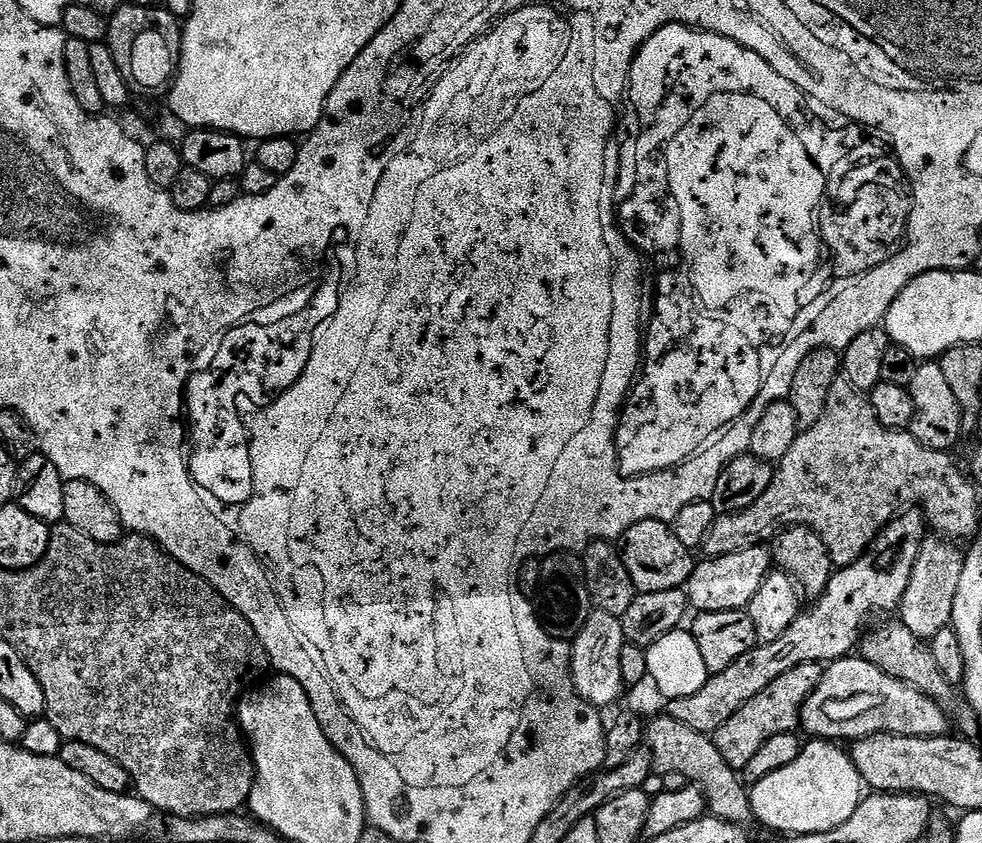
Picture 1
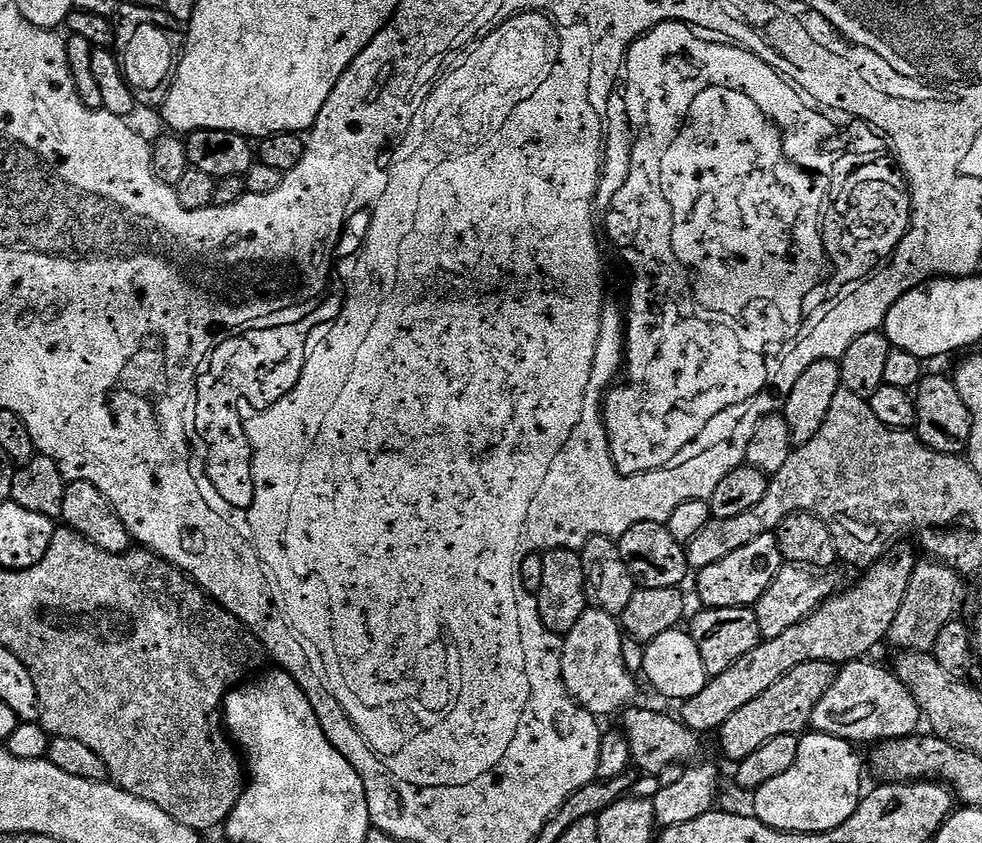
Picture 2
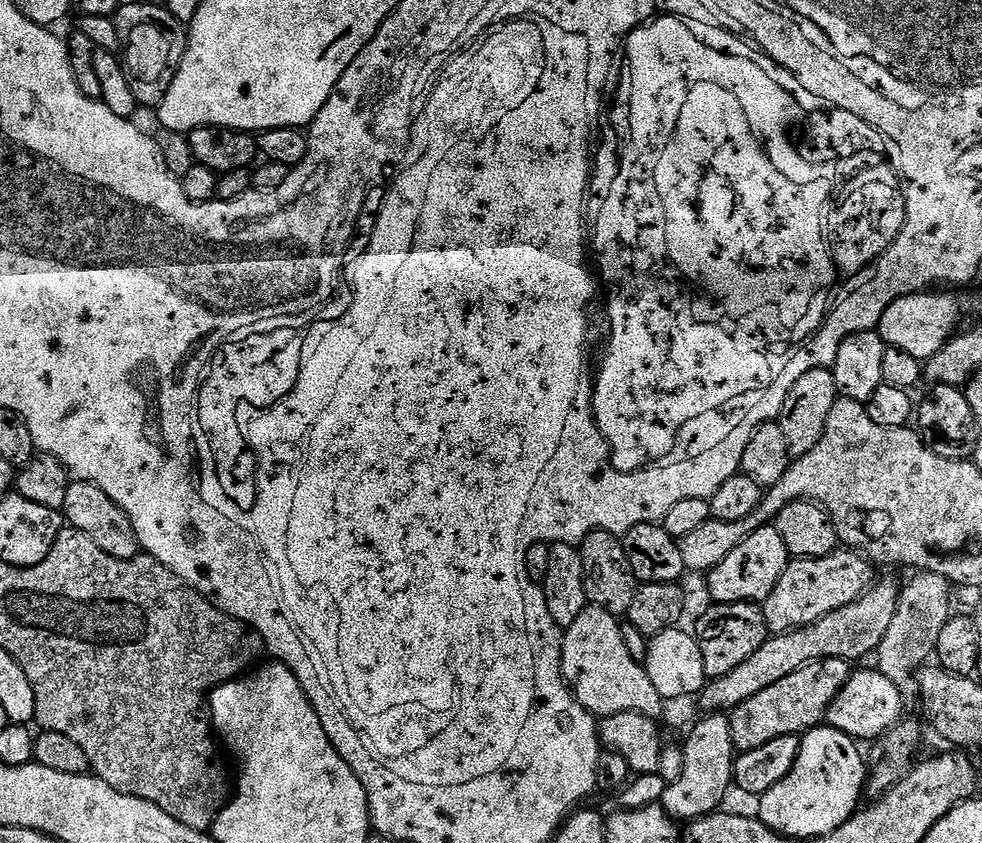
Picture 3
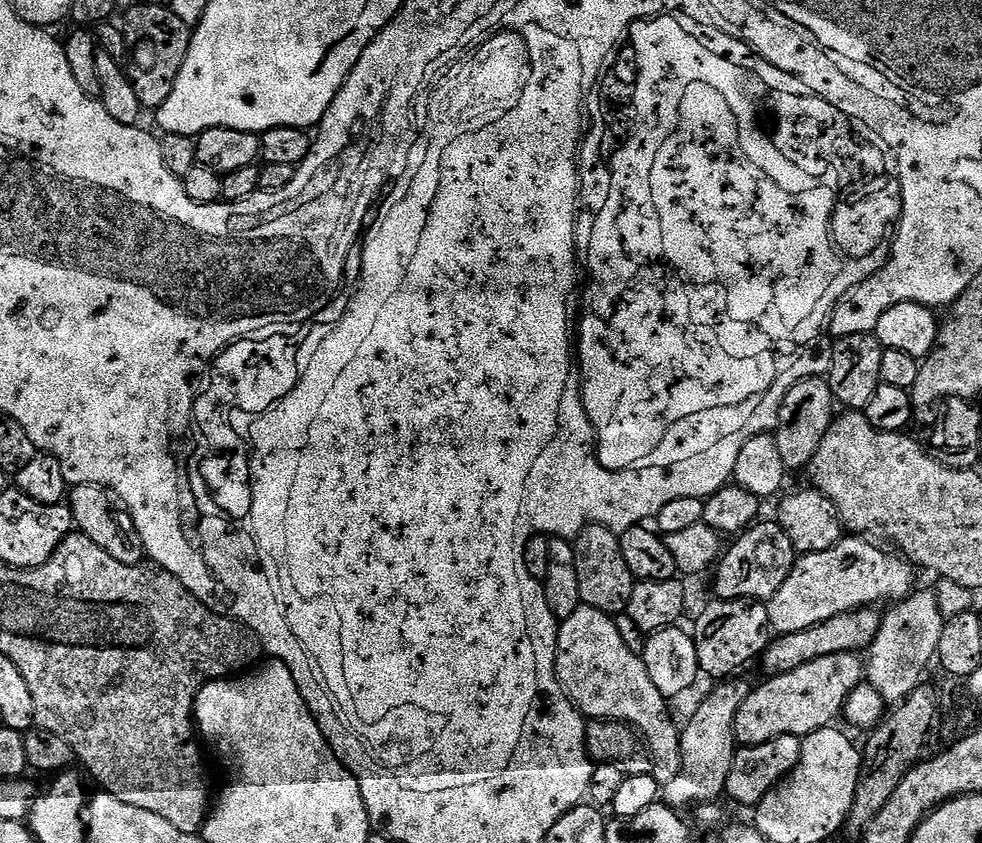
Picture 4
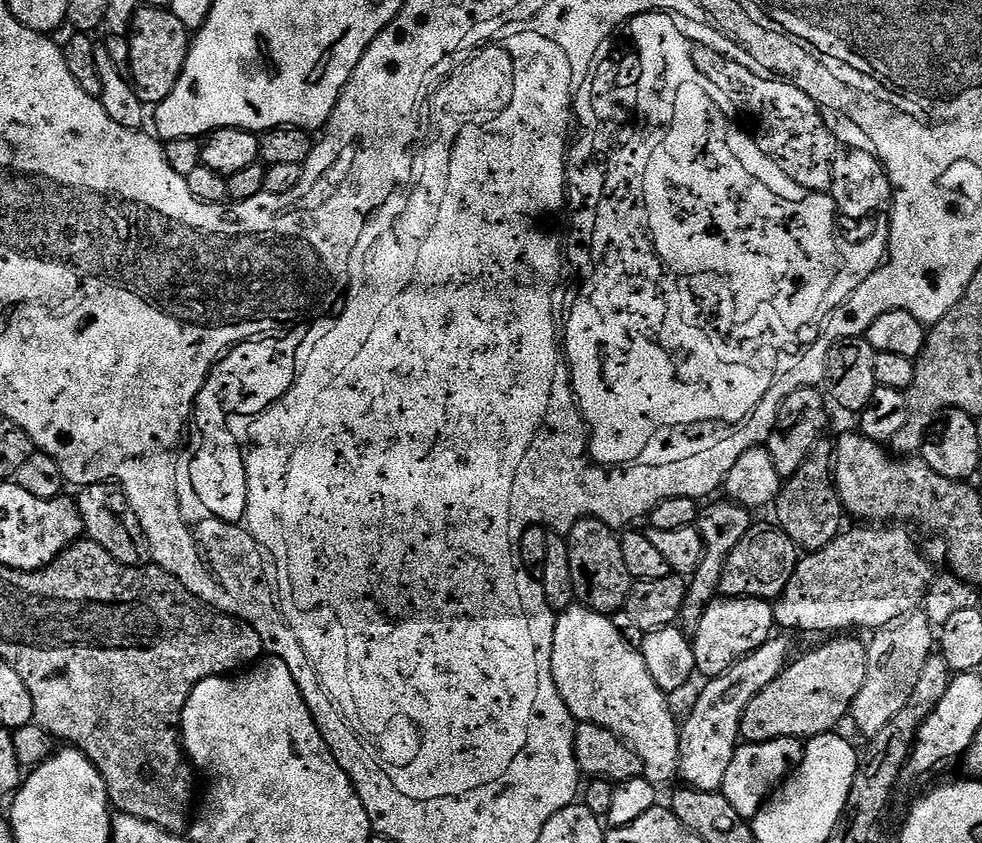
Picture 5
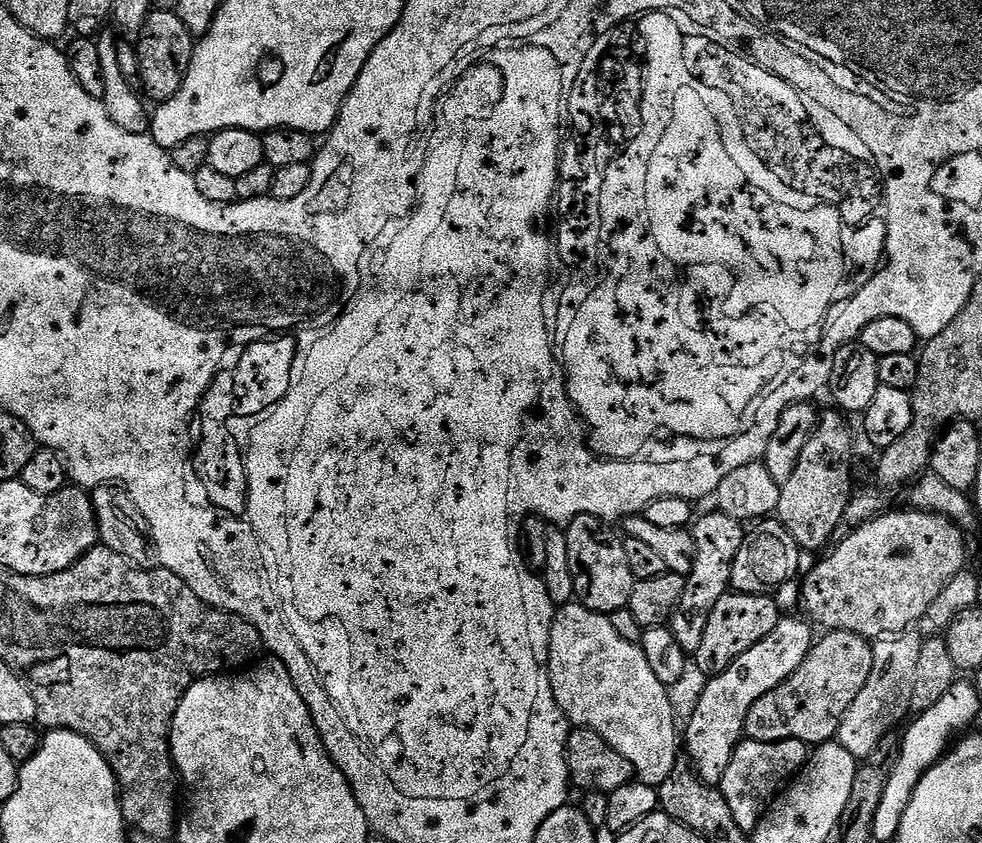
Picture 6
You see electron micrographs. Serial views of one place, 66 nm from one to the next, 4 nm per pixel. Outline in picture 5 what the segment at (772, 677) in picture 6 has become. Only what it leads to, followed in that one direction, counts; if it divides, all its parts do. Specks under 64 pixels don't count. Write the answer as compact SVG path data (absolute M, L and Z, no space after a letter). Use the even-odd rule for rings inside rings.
M784 634L773 635L772 639L767 640L746 658L739 660L730 670L720 676L711 677L705 683L708 685L701 690L692 713L685 720L683 717L678 776L687 787L711 792L721 791L730 760L734 758L741 743L740 723L746 706L750 706L750 698L766 690L766 686L770 686L770 682L774 682L774 678L778 678L778 674L782 674L790 663L790 657L793 655L792 644L780 635Z

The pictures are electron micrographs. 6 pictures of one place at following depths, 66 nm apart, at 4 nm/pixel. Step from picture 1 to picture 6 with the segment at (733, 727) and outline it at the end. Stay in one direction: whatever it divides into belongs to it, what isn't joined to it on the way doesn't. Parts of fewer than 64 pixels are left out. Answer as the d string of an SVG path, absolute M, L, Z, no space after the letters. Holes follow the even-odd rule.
M828 630L824 637L813 643L802 666L786 678L770 694L762 694L746 714L744 736L758 743L780 743L798 739L809 746L827 744L839 733L840 723L850 710L850 702L870 678L870 666L874 666L872 644L856 632Z

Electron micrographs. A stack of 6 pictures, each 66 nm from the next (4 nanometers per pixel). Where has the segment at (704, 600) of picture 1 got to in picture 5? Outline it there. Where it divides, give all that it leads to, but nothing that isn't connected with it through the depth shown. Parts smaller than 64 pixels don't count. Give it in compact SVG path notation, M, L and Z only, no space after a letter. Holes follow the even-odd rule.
M757 523L728 555L720 592L724 596L753 596L759 600L774 600L784 592L799 559L799 549L779 525Z

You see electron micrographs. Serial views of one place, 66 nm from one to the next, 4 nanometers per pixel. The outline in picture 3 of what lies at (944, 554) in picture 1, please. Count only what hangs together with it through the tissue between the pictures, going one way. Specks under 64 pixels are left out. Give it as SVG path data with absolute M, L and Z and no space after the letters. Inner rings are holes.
M921 572L913 577L908 585L905 583L901 587L894 622L890 622L886 638L882 638L879 648L874 653L875 667L879 672L901 686L907 685L907 680L909 683L916 673L935 657L938 634L954 612L952 608L954 588L946 578L929 572Z

